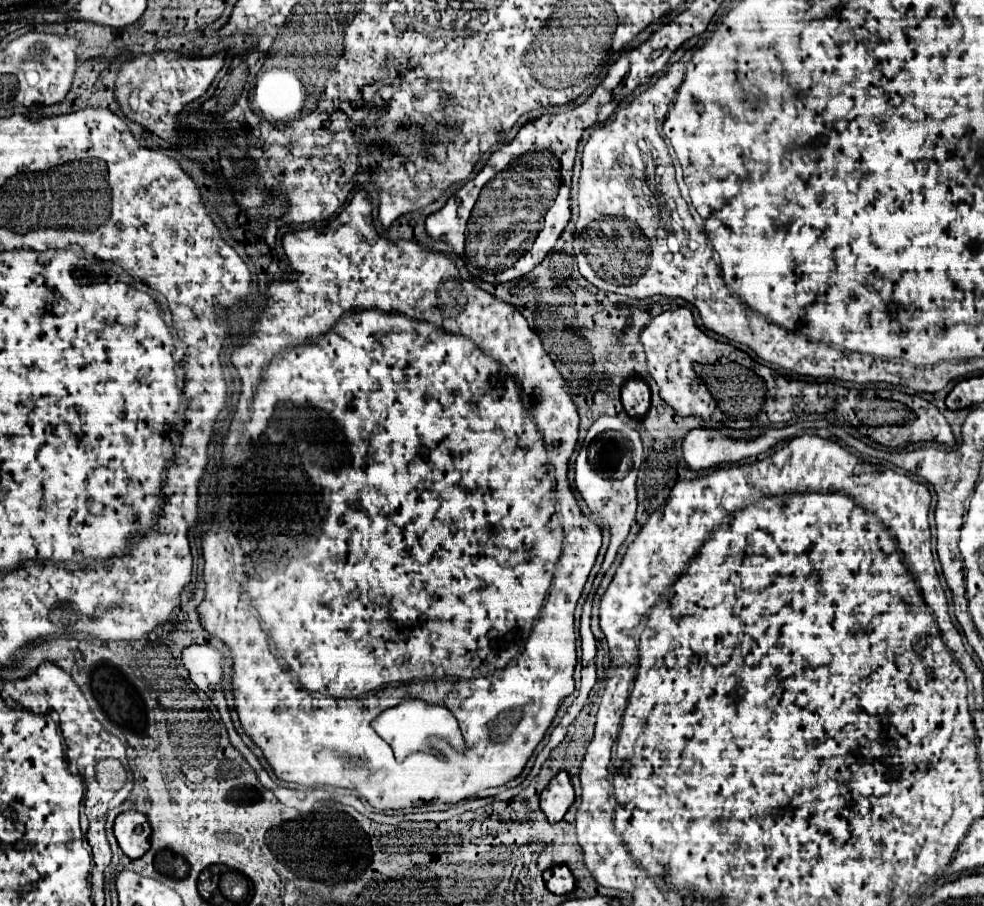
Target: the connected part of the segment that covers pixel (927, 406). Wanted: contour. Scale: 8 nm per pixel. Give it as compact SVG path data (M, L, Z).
M891 391L891 399L895 399L895 401L903 403L905 407L913 409L917 417L907 421L907 423L903 423L903 425L877 425L877 427L869 427L869 425L863 425L863 423L857 423L857 427L861 427L861 431L867 437L871 437L873 441L877 441L877 443L881 443L885 447L891 447L891 449L907 447L907 445L923 443L923 441L935 441L935 443L941 443L945 447L953 447L955 445L955 435L953 435L947 419L941 415L941 411L933 403L921 399L919 395L907 395L907 393L901 393L901 391Z

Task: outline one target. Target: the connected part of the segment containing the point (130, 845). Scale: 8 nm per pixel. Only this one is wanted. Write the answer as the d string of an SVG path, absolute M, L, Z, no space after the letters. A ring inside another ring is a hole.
M137 811L121 813L115 819L113 831L115 831L115 837L117 837L121 851L127 857L137 859L137 857L143 857L149 851L151 827L149 827L149 821L143 813L137 813Z

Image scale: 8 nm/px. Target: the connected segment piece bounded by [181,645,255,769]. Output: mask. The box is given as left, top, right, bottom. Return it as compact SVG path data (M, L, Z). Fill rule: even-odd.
M191 645L183 651L183 665L189 669L191 681L197 685L197 689L205 691L207 697L211 697L211 701L217 705L217 709L221 711L221 719L227 725L229 731L229 739L233 743L233 747L237 747L243 757L249 761L249 765L255 769L251 757L253 751L243 743L241 735L235 731L233 721L231 721L231 711L227 707L227 699L225 693L221 689L221 681L223 681L223 669L225 669L225 657L219 649L211 647L211 645Z

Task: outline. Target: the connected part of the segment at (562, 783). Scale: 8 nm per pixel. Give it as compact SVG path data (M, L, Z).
M561 771L551 779L551 783L541 793L541 811L547 815L551 823L557 823L563 819L573 801L575 801L575 791L569 773Z

